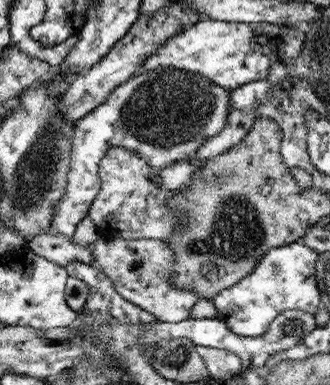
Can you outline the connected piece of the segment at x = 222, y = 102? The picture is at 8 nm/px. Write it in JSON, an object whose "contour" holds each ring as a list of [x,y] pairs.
{"contour":[[[166,66],[163,69],[153,69],[149,73],[133,75],[125,83],[117,86],[101,105],[75,123],[76,133],[72,139],[72,171],[69,171],[68,175],[68,191],[65,191],[65,196],[61,196],[60,203],[57,203],[50,233],[73,237],[81,219],[89,215],[93,200],[100,190],[100,160],[104,159],[108,148],[123,147],[132,150],[157,172],[193,156],[203,146],[205,140],[216,136],[225,128],[230,112],[231,89],[202,80],[197,73]]]}

